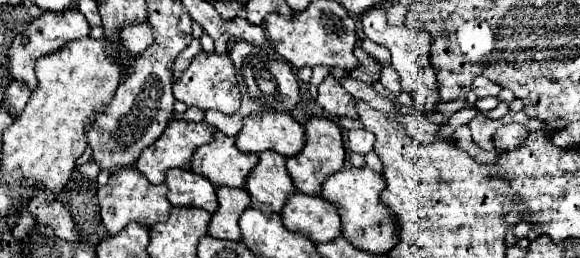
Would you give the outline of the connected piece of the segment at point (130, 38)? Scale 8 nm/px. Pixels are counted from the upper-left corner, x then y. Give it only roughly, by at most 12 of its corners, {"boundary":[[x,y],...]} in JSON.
{"boundary":[[148,23],[120,27],[114,37],[132,53],[152,43]]}

